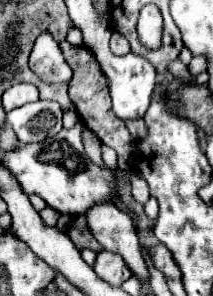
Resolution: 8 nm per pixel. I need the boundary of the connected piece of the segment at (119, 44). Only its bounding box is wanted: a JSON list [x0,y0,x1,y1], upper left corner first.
[110,31,130,56]

